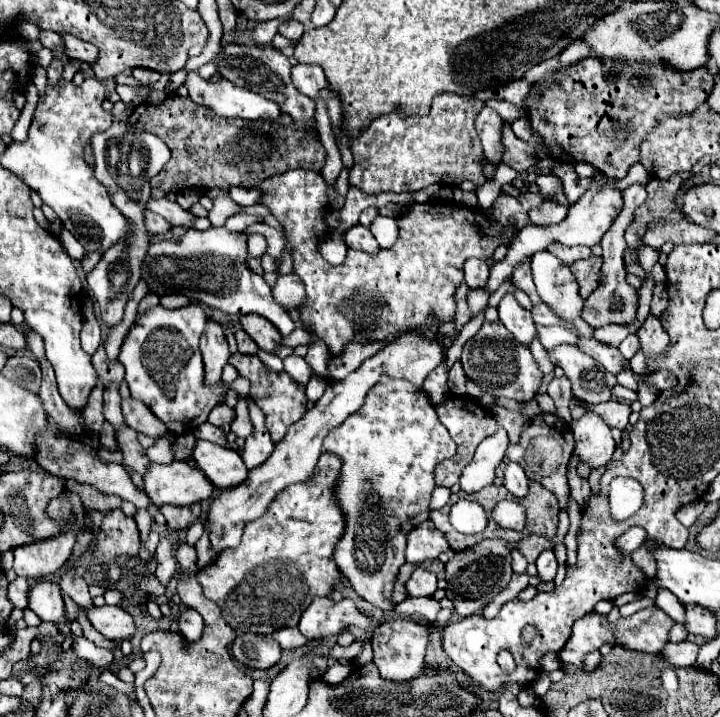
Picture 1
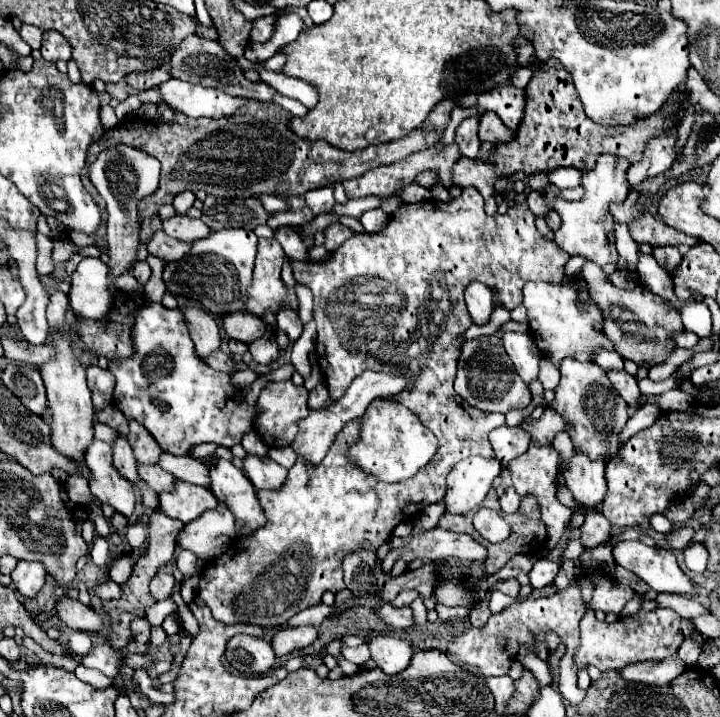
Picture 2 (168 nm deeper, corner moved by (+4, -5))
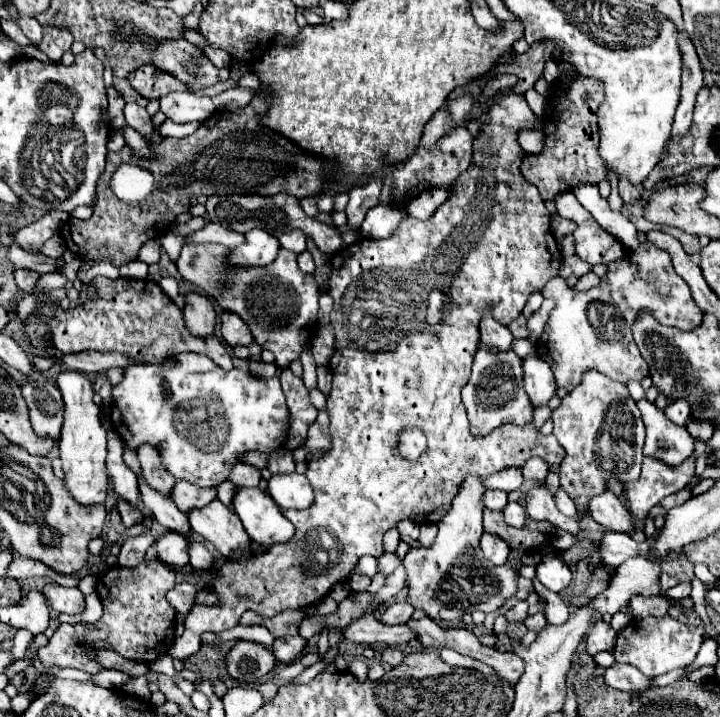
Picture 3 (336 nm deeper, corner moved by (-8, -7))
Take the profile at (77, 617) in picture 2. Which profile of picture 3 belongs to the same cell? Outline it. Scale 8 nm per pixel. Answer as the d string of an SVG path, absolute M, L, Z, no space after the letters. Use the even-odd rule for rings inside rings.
M48 583L42 593L48 599L48 605L58 611L58 613L68 613L68 615L80 615L84 613L84 595L78 587L60 587L56 583Z

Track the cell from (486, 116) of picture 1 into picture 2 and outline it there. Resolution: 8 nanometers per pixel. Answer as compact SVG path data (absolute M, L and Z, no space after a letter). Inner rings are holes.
M468 117L464 119L458 129L456 129L456 139L454 143L460 149L460 157L468 157L474 159L478 155L478 147L480 147L480 139L478 139L478 119Z

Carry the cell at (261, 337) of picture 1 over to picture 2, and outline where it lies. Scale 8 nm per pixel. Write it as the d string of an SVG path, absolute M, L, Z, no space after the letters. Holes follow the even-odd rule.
M242 311L224 315L222 325L230 339L236 339L242 343L252 343L254 339L258 339L266 333L266 327L260 317L254 317L250 313L242 313Z

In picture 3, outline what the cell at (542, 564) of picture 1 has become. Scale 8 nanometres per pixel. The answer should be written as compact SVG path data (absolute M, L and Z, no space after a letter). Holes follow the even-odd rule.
M546 557L538 563L536 567L536 577L538 581L550 589L550 591L556 591L560 593L564 587L570 585L572 581L572 571L568 569L568 565L564 561L560 561L558 557Z

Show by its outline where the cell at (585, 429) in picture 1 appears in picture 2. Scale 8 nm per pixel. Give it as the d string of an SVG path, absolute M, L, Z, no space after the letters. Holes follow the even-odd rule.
M574 453L574 459L564 471L566 485L582 507L594 509L604 501L604 491L606 491L604 465L606 459L590 461L584 453Z

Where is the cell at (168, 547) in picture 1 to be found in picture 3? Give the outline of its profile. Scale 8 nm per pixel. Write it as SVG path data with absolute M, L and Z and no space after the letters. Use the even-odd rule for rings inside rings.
M182 581L182 583L176 583L176 585L166 593L166 599L168 599L170 605L176 609L176 613L180 613L180 615L186 617L188 611L192 609L192 605L194 605L196 593L198 593L196 585Z

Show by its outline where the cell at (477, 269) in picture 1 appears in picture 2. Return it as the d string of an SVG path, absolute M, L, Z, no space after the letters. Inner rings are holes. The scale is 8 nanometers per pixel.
M470 283L464 291L466 305L472 317L474 325L486 325L490 319L490 313L494 309L492 303L492 291L484 283Z

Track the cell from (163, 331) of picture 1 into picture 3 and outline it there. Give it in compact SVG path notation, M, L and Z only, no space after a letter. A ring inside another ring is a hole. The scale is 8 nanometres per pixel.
M176 353L158 365L130 365L124 369L122 381L112 389L110 421L132 449L142 443L156 445L164 467L174 477L200 487L216 487L226 481L230 467L244 451L270 453L282 447L280 441L284 441L288 431L288 407L278 377L258 379L242 369L224 371L200 353Z

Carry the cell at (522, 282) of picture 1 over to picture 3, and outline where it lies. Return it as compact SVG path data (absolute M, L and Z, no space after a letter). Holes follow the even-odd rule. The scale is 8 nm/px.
M498 75L496 79L490 79L488 85L484 87L484 93L480 97L480 103L486 103L488 99L492 101L490 109L488 109L488 117L490 117L490 125L484 127L480 131L480 135L474 139L474 145L476 145L476 153L474 153L474 159L472 159L472 165L466 169L464 175L460 175L452 185L450 185L450 197L446 203L442 203L434 215L426 221L420 221L412 215L408 215L404 219L404 225L400 225L400 231L396 231L390 239L384 239L384 241L376 241L376 239L360 239L356 243L352 243L348 249L344 249L342 253L336 253L332 259L330 259L330 265L332 265L332 273L330 273L330 279L328 279L328 295L334 299L334 309L332 309L332 327L334 327L334 333L336 333L336 353L332 355L330 359L330 371L334 375L334 381L332 381L332 391L328 395L328 413L330 413L330 447L324 451L324 455L308 461L308 469L306 469L306 477L314 489L314 503L308 507L308 509L284 509L282 515L288 517L288 521L294 523L296 527L296 533L290 541L286 543L276 543L272 545L266 553L252 553L252 557L248 557L244 563L236 563L236 561L226 561L220 571L212 577L212 589L216 591L218 595L218 605L194 605L192 611L188 613L186 617L186 623L184 623L184 635L174 639L172 647L170 647L170 655L172 657L178 657L178 659L184 659L184 657L190 657L194 655L198 649L200 649L200 635L204 631L226 631L230 627L234 627L240 619L240 615L246 611L246 609L252 609L256 611L258 615L262 617L276 617L280 611L286 611L286 609L306 609L314 603L318 603L322 597L328 595L328 591L336 585L336 583L342 583L346 581L346 577L350 575L350 571L354 569L354 565L358 563L358 559L362 555L384 555L384 545L382 545L382 537L388 529L394 529L402 519L414 519L414 523L418 525L428 525L428 523L438 523L444 513L448 511L448 505L452 503L452 497L456 495L456 489L460 487L460 481L464 481L464 477L468 473L480 473L480 475L492 475L492 473L498 473L506 467L522 467L530 457L540 457L548 463L548 467L558 467L562 461L564 461L564 449L562 445L556 441L554 435L542 435L534 423L528 423L524 427L516 427L516 425L504 425L504 427L498 427L494 429L492 433L488 435L472 435L470 431L470 421L468 421L468 413L464 409L464 403L462 403L462 397L460 397L460 389L468 383L468 377L470 377L470 367L472 367L472 359L474 359L474 353L480 345L480 333L478 333L478 323L480 323L480 317L486 309L486 305L494 303L494 317L508 325L512 319L516 319L528 297L536 291L542 291L542 287L560 273L560 265L562 265L562 255L558 251L558 245L556 245L556 239L550 231L550 217L548 217L548 209L538 193L538 189L534 185L530 185L524 175L520 173L520 161L524 157L524 151L522 147L518 145L516 141L516 135L520 129L542 129L542 121L536 119L536 115L530 111L524 95L504 95L500 99L496 99L496 93L500 91L508 91L512 85L516 83L516 75ZM404 425L416 425L416 427L422 427L426 437L428 437L428 453L422 457L422 461L414 461L414 463L408 463L408 461L402 461L398 457L398 451L396 451L396 437L398 437L398 431L404 427Z

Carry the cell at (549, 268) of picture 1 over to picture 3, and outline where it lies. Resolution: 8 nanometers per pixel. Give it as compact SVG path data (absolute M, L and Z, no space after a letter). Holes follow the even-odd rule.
M648 241L642 243L638 251L628 251L626 257L608 265L608 275L602 279L602 285L576 291L568 287L564 279L554 277L546 283L542 295L552 299L556 307L550 311L544 333L536 343L536 353L550 361L558 387L566 391L572 391L580 383L584 369L608 373L608 377L620 383L628 383L630 379L640 381L648 375L648 365L630 333L632 321L640 309L652 309L662 325L684 331L692 331L702 323L702 313L694 305L688 285L674 273L668 253Z

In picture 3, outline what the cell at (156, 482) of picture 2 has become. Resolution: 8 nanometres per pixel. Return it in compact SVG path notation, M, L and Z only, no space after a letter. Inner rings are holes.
M176 479L176 485L172 487L172 499L176 501L178 509L180 511L190 511L190 509L196 509L196 507L204 507L208 505L210 501L216 499L216 489L204 489L204 487L198 487L198 485L192 485L190 481L184 481L184 479Z

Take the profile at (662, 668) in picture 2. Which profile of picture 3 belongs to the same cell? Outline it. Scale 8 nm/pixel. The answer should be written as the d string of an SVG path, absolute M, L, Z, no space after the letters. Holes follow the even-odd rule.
M614 663L612 667L608 667L604 673L604 681L606 685L626 693L642 691L652 685L652 677L646 677L644 673L640 673L640 669L624 663Z

